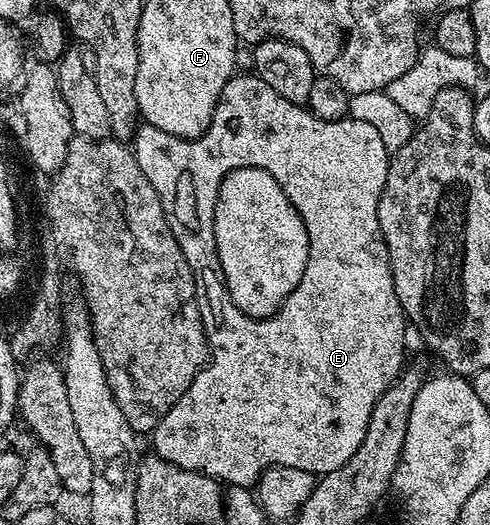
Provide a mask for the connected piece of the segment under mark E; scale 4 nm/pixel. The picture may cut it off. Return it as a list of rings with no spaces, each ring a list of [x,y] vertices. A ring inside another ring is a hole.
[[[238,73],[228,81],[228,85],[224,85],[212,121],[199,139],[181,139],[172,133],[164,133],[164,129],[156,129],[151,123],[143,122],[134,132],[132,150],[140,169],[144,169],[144,177],[148,177],[148,181],[152,181],[152,189],[156,189],[156,193],[160,197],[168,225],[172,229],[188,265],[194,270],[196,298],[202,314],[202,324],[206,330],[208,344],[206,366],[194,378],[192,385],[188,385],[188,389],[182,394],[180,401],[176,401],[176,405],[172,405],[172,409],[160,421],[160,425],[154,428],[152,432],[153,450],[161,459],[180,469],[199,471],[201,475],[210,475],[223,484],[247,489],[253,488],[259,477],[269,467],[304,469],[316,477],[332,473],[332,469],[340,469],[340,465],[347,463],[352,457],[352,453],[356,453],[356,449],[360,449],[376,401],[398,380],[398,376],[402,374],[404,364],[407,362],[405,359],[408,320],[406,311],[400,305],[400,297],[396,297],[396,285],[392,277],[388,245],[384,241],[384,233],[380,229],[380,217],[378,216],[378,198],[384,193],[384,181],[388,181],[392,154],[384,145],[384,141],[380,141],[380,133],[376,133],[376,129],[372,129],[372,125],[368,125],[368,121],[356,121],[349,117],[336,121],[324,121],[313,115],[303,104],[293,103],[280,97],[280,93],[276,93],[276,89],[272,89],[272,85],[268,85],[257,75]],[[241,167],[266,170],[276,179],[280,189],[287,195],[288,201],[303,219],[310,242],[307,267],[304,269],[304,275],[300,278],[300,283],[296,285],[295,291],[284,300],[282,307],[269,319],[253,319],[246,316],[233,304],[229,297],[229,289],[223,279],[220,257],[217,256],[213,221],[218,190],[221,189],[222,179],[230,171],[238,170]]]

